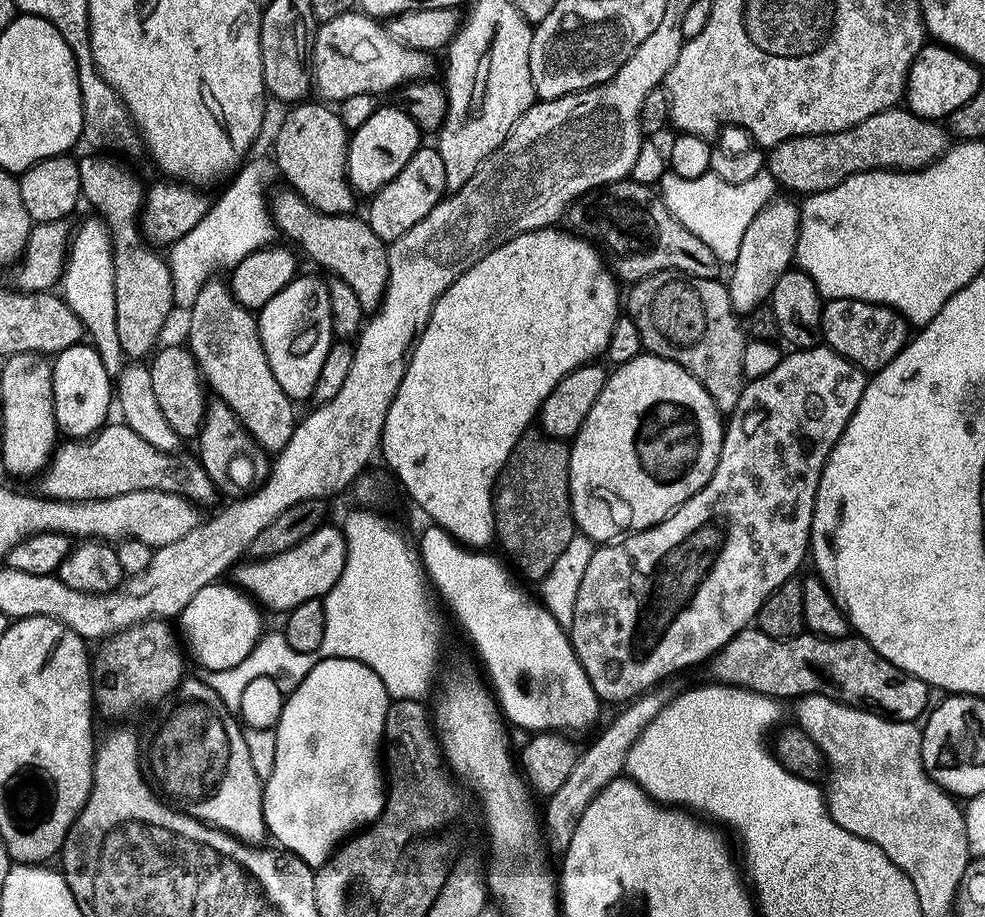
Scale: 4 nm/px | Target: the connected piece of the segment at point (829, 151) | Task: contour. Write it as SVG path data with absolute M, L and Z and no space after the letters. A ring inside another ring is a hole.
M897 106L887 108L870 118L860 122L858 126L847 128L841 132L823 132L813 136L795 136L774 145L766 156L766 171L773 176L781 189L789 188L799 194L811 194L830 190L838 186L846 178L856 172L874 172L877 170L899 170L902 172L915 172L927 164L933 164L943 152L950 147L950 136L947 131L935 120L923 120L908 111L907 107Z

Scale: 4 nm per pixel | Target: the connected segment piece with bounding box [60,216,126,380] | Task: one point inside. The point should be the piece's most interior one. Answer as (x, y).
(87, 281)

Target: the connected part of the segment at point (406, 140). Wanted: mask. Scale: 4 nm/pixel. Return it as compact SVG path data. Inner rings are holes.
M394 105L377 107L374 114L356 128L349 137L348 144L348 181L357 193L366 196L375 192L395 178L406 166L413 154L422 146L422 133L417 124L403 110Z

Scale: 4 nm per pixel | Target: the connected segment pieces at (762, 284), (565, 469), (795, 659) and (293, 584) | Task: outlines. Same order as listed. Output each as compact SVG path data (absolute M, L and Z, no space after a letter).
M776 198L766 204L750 222L742 236L741 248L731 265L732 277L726 280L732 307L740 314L751 314L771 297L774 282L793 267L800 229L800 210L797 201Z
M529 427L512 447L512 453L504 468L496 478L492 505L496 511L496 540L512 555L512 560L529 576L533 582L544 579L544 575L558 562L566 546L570 546L572 537L578 529L572 518L570 492L569 445L563 439L548 436L539 427Z
M749 626L716 651L710 667L716 679L713 681L771 696L780 702L823 692L857 708L879 712L893 720L913 722L919 721L927 710L928 683L894 666L859 634L831 640L805 630L789 640L779 640Z
M321 526L288 552L252 558L249 561L249 564L235 569L237 582L254 599L261 600L266 607L277 608L284 614L302 602L323 597L336 585L346 562L346 542L339 527Z

